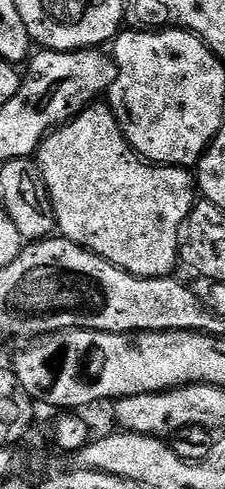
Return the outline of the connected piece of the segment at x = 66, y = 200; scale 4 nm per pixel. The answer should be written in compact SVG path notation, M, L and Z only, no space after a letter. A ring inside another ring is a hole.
M91 106L89 108L85 108L80 115L75 116L74 119L69 120L67 124L62 125L61 128L54 129L53 132L50 133L49 136L43 140L40 147L38 147L38 151L36 153L36 163L38 168L42 171L42 177L44 178L44 182L46 183L46 189L48 190L48 194L50 195L50 201L52 202L52 206L54 207L54 222L57 228L57 231L61 233L65 239L72 241L74 244L78 244L81 248L86 248L90 252L96 253L100 258L104 258L108 262L112 262L118 268L123 268L125 272L128 274L132 274L133 276L139 276L140 278L160 278L161 276L171 275L175 270L174 267L179 267L180 257L178 255L178 239L180 238L180 230L184 226L184 222L188 218L188 214L192 209L194 209L194 205L196 203L196 180L193 175L187 169L184 168L168 168L161 164L152 164L142 159L141 156L135 152L133 146L129 144L128 141L124 138L124 134L120 130L120 126L118 125L118 119L114 116L114 113L110 111L109 107L102 106L102 108L98 108L99 106Z

